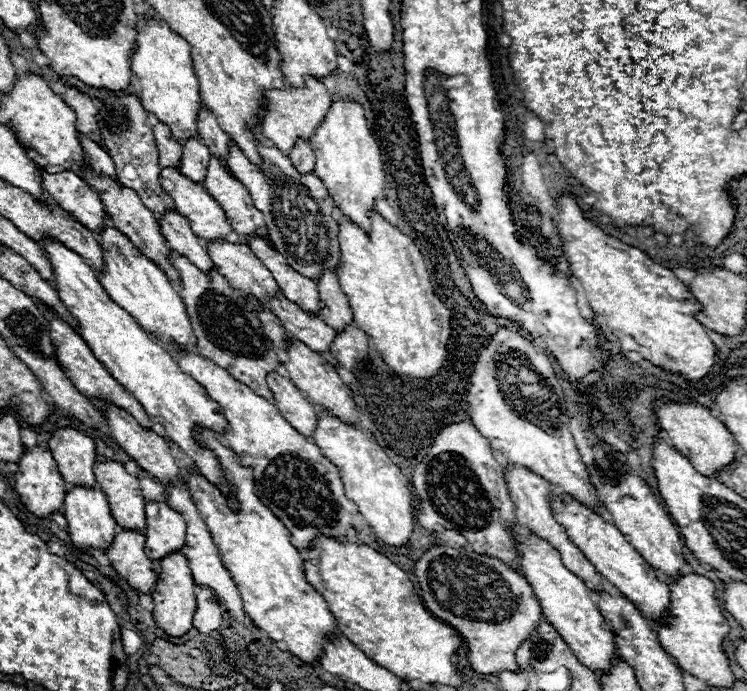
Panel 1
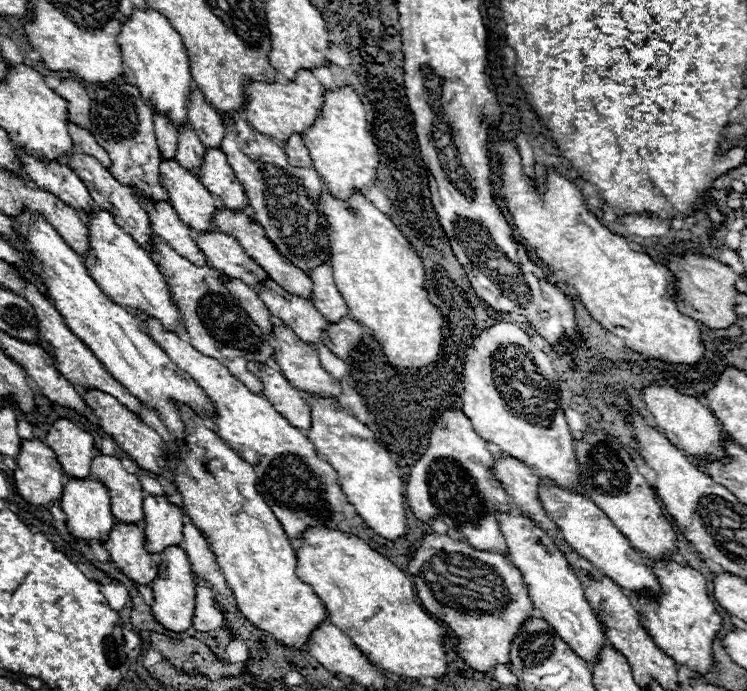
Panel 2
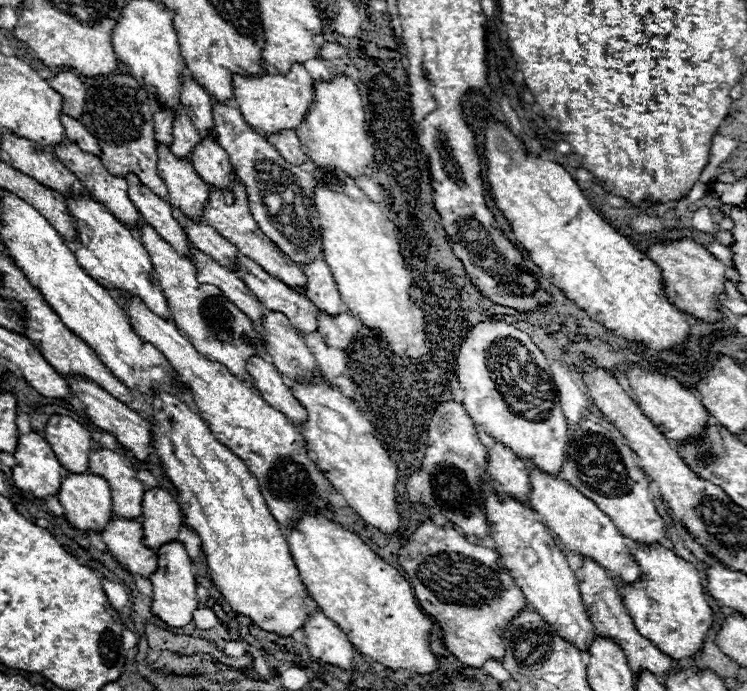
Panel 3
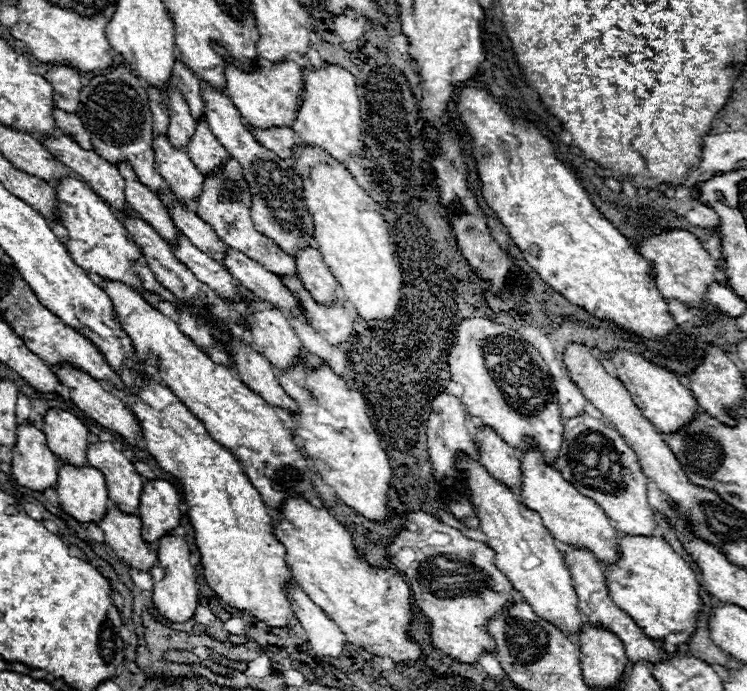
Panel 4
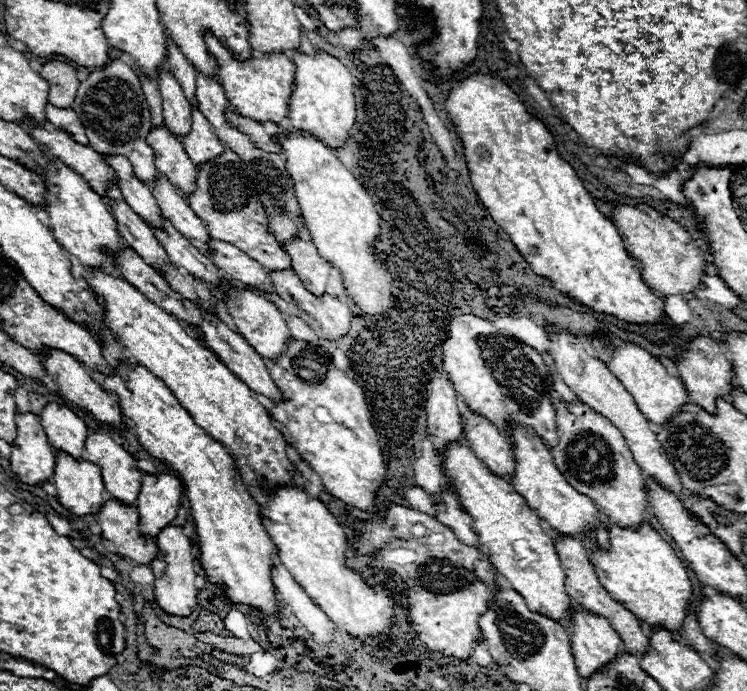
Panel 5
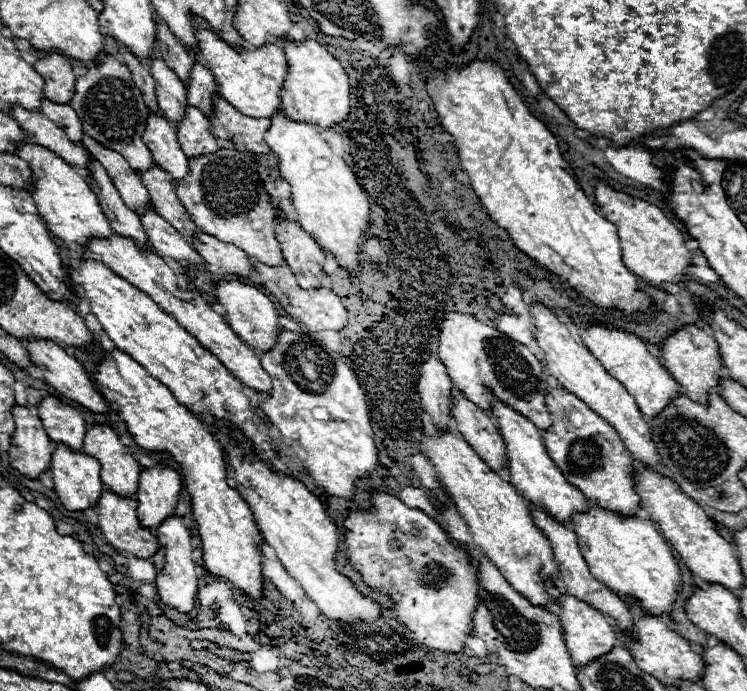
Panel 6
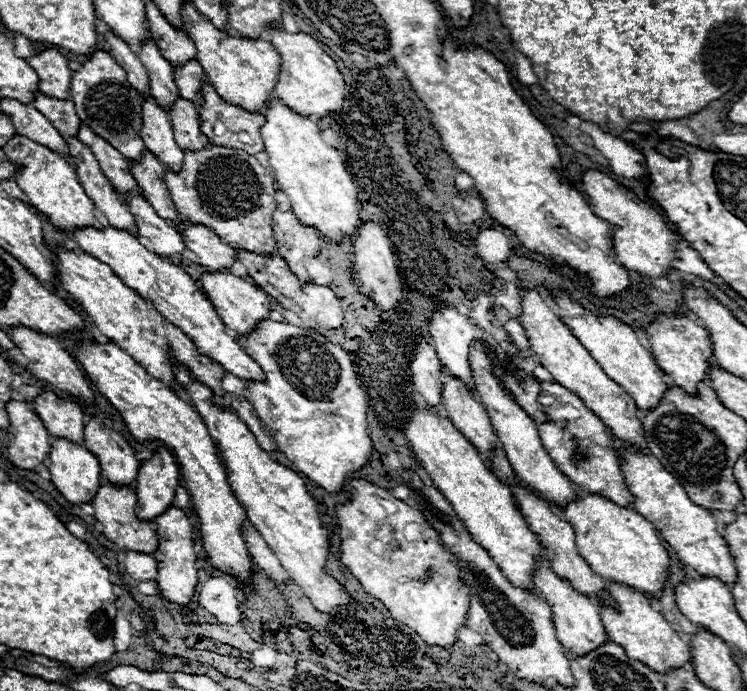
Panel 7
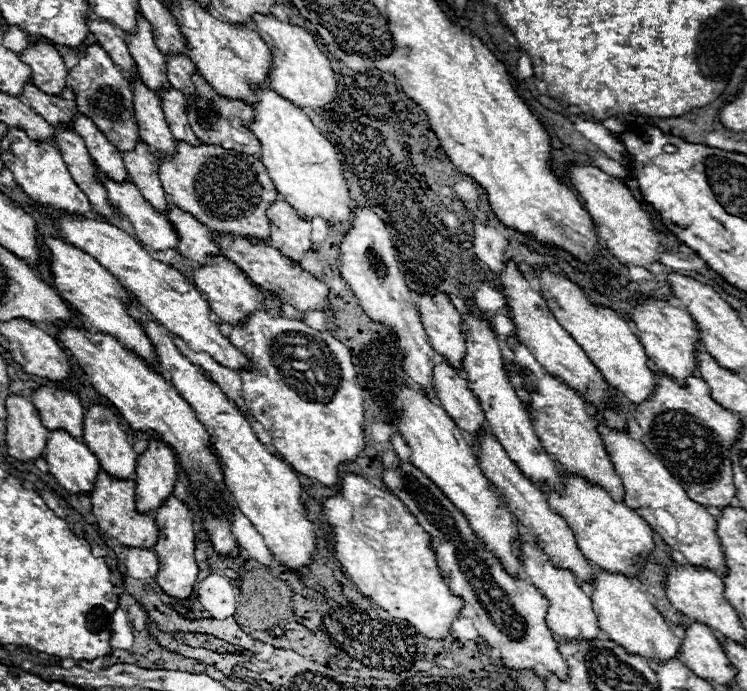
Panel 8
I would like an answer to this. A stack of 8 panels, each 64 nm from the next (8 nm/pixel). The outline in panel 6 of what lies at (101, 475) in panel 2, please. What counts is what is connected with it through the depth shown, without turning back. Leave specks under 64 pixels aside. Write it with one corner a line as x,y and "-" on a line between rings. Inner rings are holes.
94,424
86,430
82,450
100,462
106,488
120,496
136,494
142,466
132,458
128,446
120,444
114,430
106,430
102,424

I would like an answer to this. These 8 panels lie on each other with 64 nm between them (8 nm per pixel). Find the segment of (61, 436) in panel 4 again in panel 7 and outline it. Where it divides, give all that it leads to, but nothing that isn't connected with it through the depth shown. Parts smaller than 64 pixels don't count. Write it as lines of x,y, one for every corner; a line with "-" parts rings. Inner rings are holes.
42,392
34,398
34,408
52,436
64,436
74,444
82,444
84,414
78,402
60,398
54,392

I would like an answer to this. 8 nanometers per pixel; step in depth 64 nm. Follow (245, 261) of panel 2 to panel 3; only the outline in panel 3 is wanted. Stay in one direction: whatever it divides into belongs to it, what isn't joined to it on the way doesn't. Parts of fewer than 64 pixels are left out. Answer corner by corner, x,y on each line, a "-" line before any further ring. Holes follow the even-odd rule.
178,218
188,240
200,248
204,254
212,256
212,260
216,260
218,264
224,264
226,268
234,270
232,260
236,260
238,256
238,248
232,246
226,238
222,238
216,230
212,230
210,226
202,226
200,222
194,222
190,218

